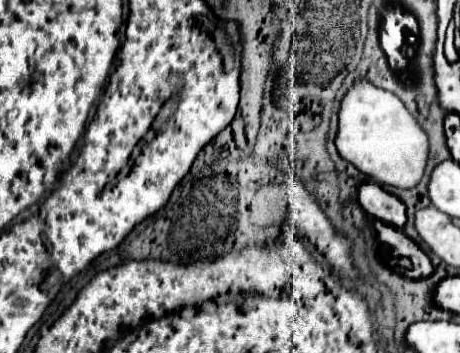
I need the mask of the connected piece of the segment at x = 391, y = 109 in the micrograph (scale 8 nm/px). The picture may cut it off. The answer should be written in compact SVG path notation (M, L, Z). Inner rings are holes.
M368 80L356 82L342 100L336 148L346 162L354 164L378 184L404 190L420 184L428 162L428 136L420 132L416 118L395 94L376 88Z

